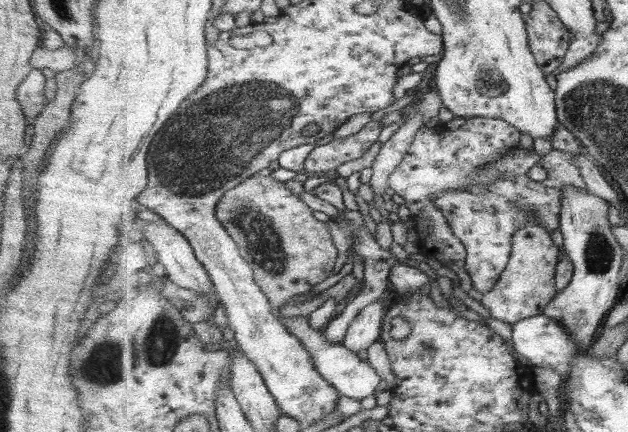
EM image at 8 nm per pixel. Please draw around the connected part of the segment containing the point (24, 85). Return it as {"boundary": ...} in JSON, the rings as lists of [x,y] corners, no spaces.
{"boundary":[[[30,69],[16,87],[16,100],[27,124],[32,123],[46,103],[43,91],[44,77],[39,69]]]}

